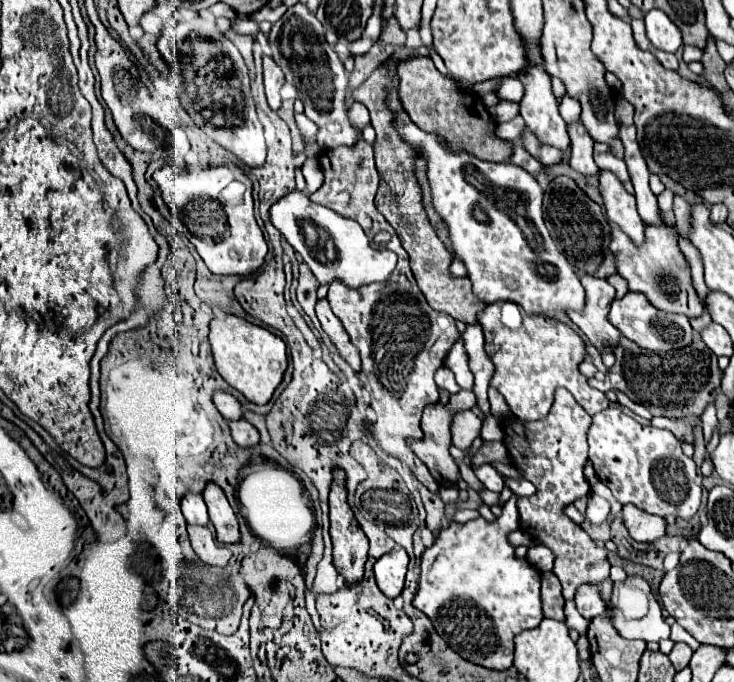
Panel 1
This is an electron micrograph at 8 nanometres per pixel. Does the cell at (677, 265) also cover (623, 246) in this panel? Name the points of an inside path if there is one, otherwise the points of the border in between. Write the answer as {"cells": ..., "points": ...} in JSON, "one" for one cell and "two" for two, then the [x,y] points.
{"cells":"one","points":[[649,262]]}

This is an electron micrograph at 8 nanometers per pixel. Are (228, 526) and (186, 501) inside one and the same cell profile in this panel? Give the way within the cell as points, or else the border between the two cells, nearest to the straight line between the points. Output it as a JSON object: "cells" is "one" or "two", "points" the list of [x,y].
{"cells":"two","points":[[202,494],[205,504],[208,508],[208,515],[210,518],[211,526]]}

